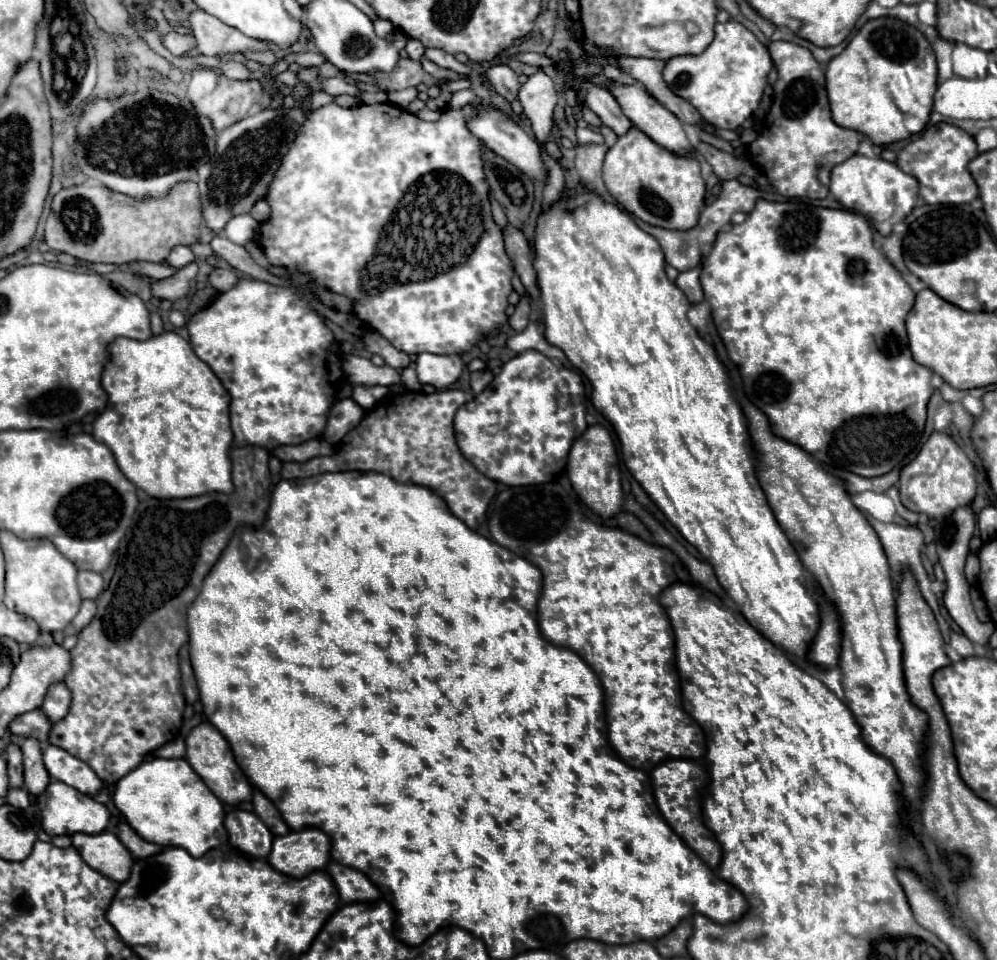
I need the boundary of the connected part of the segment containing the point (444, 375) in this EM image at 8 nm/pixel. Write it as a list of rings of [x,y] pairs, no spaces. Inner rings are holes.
[[[421,353],[415,361],[417,377],[421,383],[433,385],[435,389],[445,389],[453,385],[461,371],[463,363],[459,355],[433,355],[433,353]]]

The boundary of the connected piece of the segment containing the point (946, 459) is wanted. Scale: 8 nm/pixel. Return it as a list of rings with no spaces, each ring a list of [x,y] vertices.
[[[931,433],[919,455],[901,469],[901,503],[907,509],[915,513],[925,513],[933,519],[947,517],[949,513],[953,513],[953,509],[969,505],[969,501],[973,501],[975,497],[975,489],[975,467],[967,459],[965,451],[947,433]]]

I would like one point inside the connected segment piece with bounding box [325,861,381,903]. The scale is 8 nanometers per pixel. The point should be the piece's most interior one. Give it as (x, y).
(352, 885)

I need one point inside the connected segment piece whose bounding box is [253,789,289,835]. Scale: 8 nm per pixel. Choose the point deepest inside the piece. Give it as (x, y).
(263, 807)

